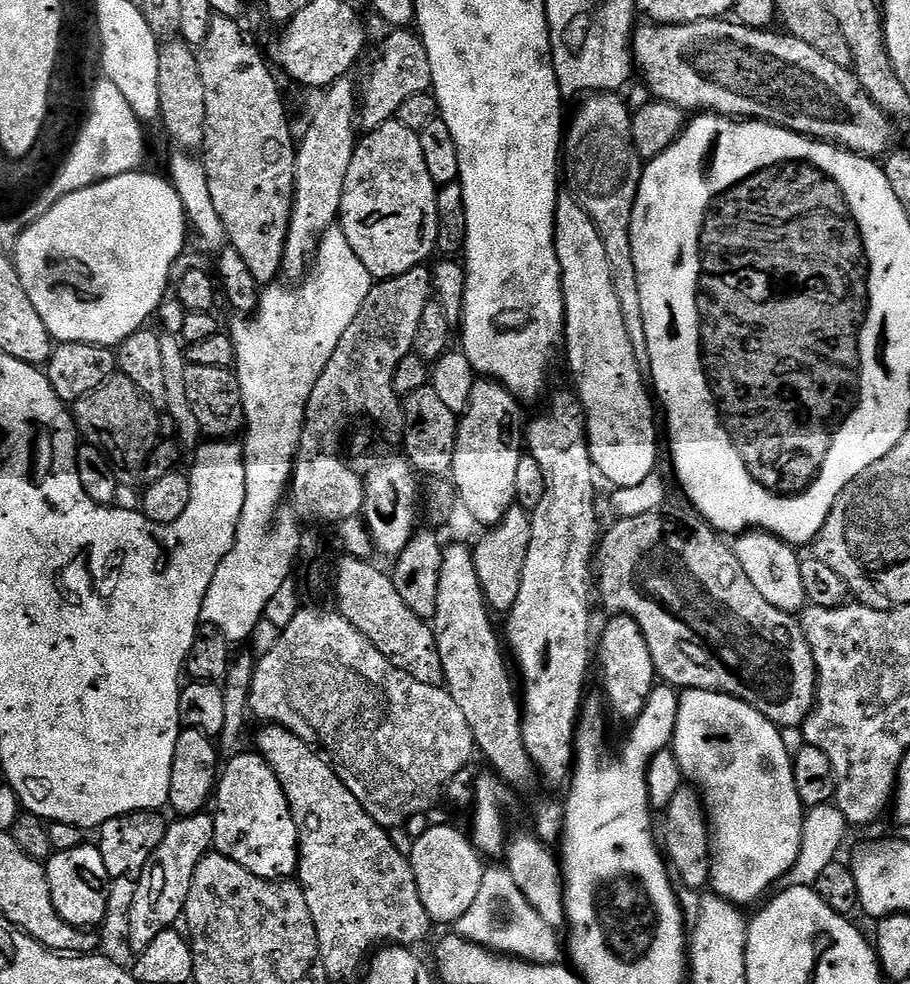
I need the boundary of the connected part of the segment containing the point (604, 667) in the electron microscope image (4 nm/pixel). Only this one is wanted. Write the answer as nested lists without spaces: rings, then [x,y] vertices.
[[[612,614],[607,617],[608,625],[604,633],[598,636],[598,664],[600,660],[600,684],[604,687],[604,696],[608,699],[608,708],[620,720],[631,722],[637,720],[650,698],[652,689],[657,687],[658,677],[654,658],[650,658],[650,646],[646,646],[646,638],[634,618],[623,614]]]

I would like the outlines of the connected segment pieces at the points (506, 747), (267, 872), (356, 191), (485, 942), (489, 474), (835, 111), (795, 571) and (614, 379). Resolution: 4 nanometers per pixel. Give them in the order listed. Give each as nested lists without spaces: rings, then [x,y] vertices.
[[[448,544],[442,558],[442,574],[438,574],[438,610],[434,610],[431,626],[438,642],[438,654],[442,654],[442,670],[444,684],[448,693],[458,702],[462,715],[470,726],[470,734],[474,738],[479,755],[488,759],[493,773],[504,781],[505,785],[517,788],[520,792],[528,792],[538,781],[535,762],[524,749],[524,718],[522,704],[518,699],[518,688],[512,685],[512,676],[504,665],[506,652],[502,647],[502,636],[496,633],[492,625],[493,613],[488,607],[482,586],[478,582],[478,570],[474,566],[473,549],[464,544]]]
[[[249,750],[241,756],[223,765],[218,776],[214,793],[214,848],[226,858],[238,862],[250,874],[258,874],[258,878],[267,880],[287,880],[297,875],[300,867],[300,839],[294,818],[290,814],[290,806],[286,802],[286,794],[274,778],[274,770],[255,751]]]
[[[395,118],[385,124],[376,124],[373,129],[369,136],[359,137],[354,158],[350,158],[350,170],[346,170],[346,186],[342,190],[338,227],[346,234],[350,250],[362,258],[362,266],[370,270],[373,278],[381,281],[406,274],[406,270],[414,270],[433,259],[432,252],[437,251],[438,242],[438,186],[434,178],[430,178],[430,170],[426,167],[420,133],[406,130],[406,126],[399,124]]]
[[[501,865],[485,869],[474,904],[454,924],[454,932],[497,955],[511,956],[529,964],[555,964],[562,954],[562,942],[558,940],[557,929],[546,924],[515,884],[507,867]]]
[[[477,379],[474,390],[470,390],[470,406],[459,417],[458,438],[454,466],[450,473],[451,483],[462,508],[465,508],[478,523],[483,526],[495,526],[500,523],[516,504],[515,482],[517,481],[518,462],[526,448],[526,416],[520,413],[521,401],[512,395],[512,391],[497,380]]]
[[[728,18],[699,20],[689,24],[644,22],[641,25],[632,34],[632,58],[639,75],[640,72],[644,75],[641,76],[642,83],[657,101],[665,105],[687,110],[692,114],[701,112],[767,120],[779,128],[789,128],[791,132],[810,136],[814,140],[822,140],[869,158],[883,157],[893,147],[893,121],[865,94],[864,88],[851,71],[830,62],[826,54],[822,54],[814,46],[806,46],[806,42],[802,42],[798,36],[781,34],[779,31],[776,33],[775,30],[748,28]]]
[[[749,530],[741,532],[731,541],[732,552],[742,562],[742,570],[746,570],[746,578],[758,589],[758,594],[770,602],[770,606],[778,606],[778,610],[793,614],[803,613],[808,598],[802,586],[801,557],[796,556],[797,549],[770,532]]]
[[[571,194],[561,195],[556,202],[556,253],[564,291],[562,348],[566,356],[568,352],[568,368],[576,379],[574,391],[584,405],[593,469],[603,479],[605,476],[613,489],[638,486],[657,471],[653,397],[645,373],[634,358],[626,322],[622,322],[622,306],[618,306],[618,294],[614,294],[606,246],[602,246],[590,214]]]

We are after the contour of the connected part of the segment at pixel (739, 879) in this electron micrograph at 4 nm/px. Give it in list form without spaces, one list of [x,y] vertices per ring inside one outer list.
[[[693,688],[683,689],[679,698],[671,750],[659,752],[648,767],[648,801],[657,813],[667,813],[674,794],[682,790],[680,768],[684,771],[687,783],[704,801],[710,844],[720,848],[709,852],[711,889],[724,900],[745,906],[789,871],[802,846],[806,809],[794,786],[790,748],[788,752],[781,729],[738,698]]]

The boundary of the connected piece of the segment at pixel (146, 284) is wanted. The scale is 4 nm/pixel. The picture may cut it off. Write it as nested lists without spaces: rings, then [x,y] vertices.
[[[145,170],[118,174],[109,180],[103,180],[97,184],[91,184],[88,188],[78,190],[70,194],[50,209],[38,222],[20,233],[16,240],[14,249],[14,263],[16,273],[22,282],[22,290],[30,297],[30,302],[34,302],[34,310],[38,310],[38,318],[46,322],[46,330],[52,335],[53,341],[65,344],[66,342],[86,342],[87,344],[101,344],[104,348],[115,349],[123,340],[130,338],[130,334],[140,331],[149,323],[148,319],[155,317],[159,313],[160,305],[164,303],[170,292],[170,281],[173,279],[172,267],[176,264],[176,259],[184,252],[184,239],[190,236],[190,225],[187,216],[184,215],[184,203],[175,188],[167,179],[160,176],[151,176]]]

